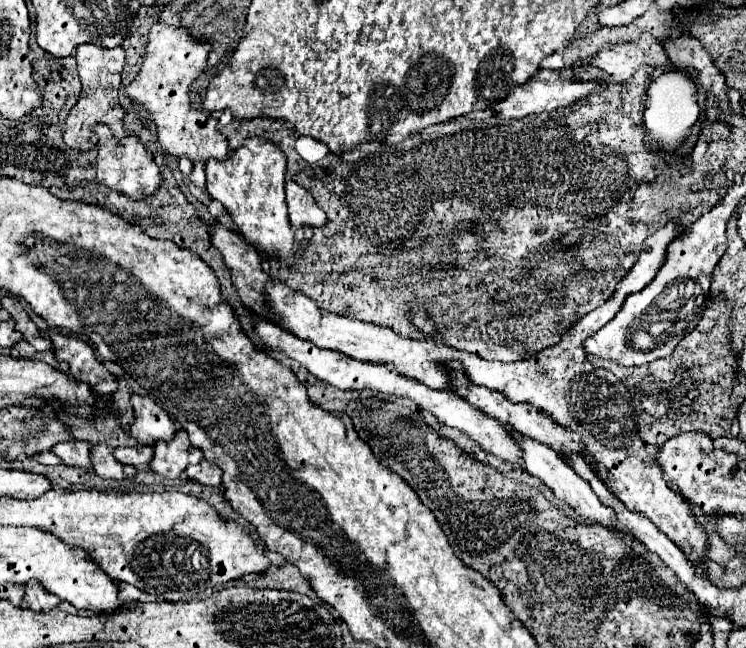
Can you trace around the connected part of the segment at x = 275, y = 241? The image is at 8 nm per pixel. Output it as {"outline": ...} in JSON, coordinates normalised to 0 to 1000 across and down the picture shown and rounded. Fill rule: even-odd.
{"outline":[[[335,211],[300,248],[279,245],[276,258],[276,292],[284,307],[295,310],[314,344],[322,353],[322,363],[332,375],[343,375],[354,394],[370,394],[383,400],[394,375],[394,350],[386,341],[386,319],[381,304],[381,267],[383,267],[383,239],[378,230],[367,227],[365,218]]]}

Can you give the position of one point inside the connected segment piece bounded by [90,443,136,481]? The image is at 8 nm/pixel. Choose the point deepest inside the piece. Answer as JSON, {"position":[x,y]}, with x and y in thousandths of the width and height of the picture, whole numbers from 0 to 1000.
{"position":[139,718]}

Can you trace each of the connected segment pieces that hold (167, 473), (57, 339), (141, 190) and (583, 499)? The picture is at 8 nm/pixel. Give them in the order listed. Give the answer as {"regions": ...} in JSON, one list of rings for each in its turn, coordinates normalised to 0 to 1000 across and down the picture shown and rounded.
{"regions":[[[[239,662],[231,681],[212,681],[206,687],[206,708],[201,724],[225,739],[236,739],[252,718],[268,715],[271,696],[252,681],[252,668]]],[[[75,511],[56,517],[70,526],[75,554],[91,560],[91,573],[102,588],[118,591],[131,610],[150,610],[155,603],[158,585],[147,573],[142,573],[142,566],[129,554],[123,535],[115,526]]],[[[126,193],[126,205],[131,205],[131,255],[129,255],[129,273],[134,285],[142,285],[147,292],[155,292],[161,298],[174,301],[177,307],[193,307],[204,301],[214,282],[214,261],[206,252],[204,236],[188,221],[185,211],[169,208],[166,215],[155,215],[150,202],[142,193]]],[[[686,659],[681,662],[681,668],[684,668],[684,674],[694,684],[697,696],[700,696],[702,724],[705,724],[710,733],[727,739],[727,742],[743,758],[743,764],[745,764],[748,770],[759,773],[772,792],[777,792],[777,795],[786,798],[786,801],[794,801],[794,804],[799,804],[799,807],[804,807],[804,810],[810,810],[810,807],[815,807],[818,813],[826,810],[826,795],[820,795],[820,785],[810,782],[810,779],[804,776],[804,770],[799,770],[799,764],[796,764],[796,758],[788,752],[788,745],[783,745],[783,739],[777,739],[777,736],[767,727],[767,721],[761,721],[761,718],[756,715],[756,708],[753,708],[743,693],[737,693],[737,690],[729,687],[729,684],[716,681],[716,677],[702,677],[702,674],[700,674],[694,665],[689,665]]]]}

